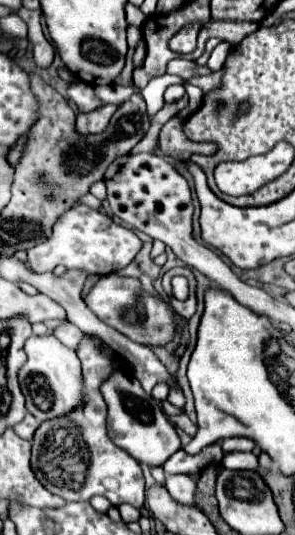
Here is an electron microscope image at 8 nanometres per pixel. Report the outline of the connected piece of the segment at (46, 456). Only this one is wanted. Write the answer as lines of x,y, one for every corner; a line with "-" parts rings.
83,339
77,357
83,363
83,377
87,389
87,405
61,417
59,421
45,421
33,437
31,465
35,475
47,487
47,491
63,497
65,501
89,501
95,495
107,497
115,507
131,503
143,507
145,503
145,479
139,463
123,449
113,445
105,431
105,401
99,393
103,373
107,369
121,369
121,361
107,357
97,347
99,339

